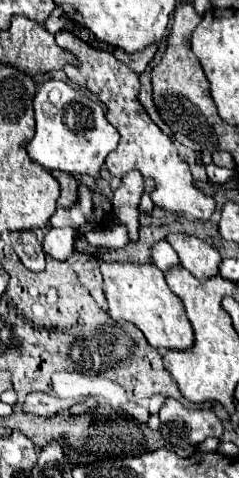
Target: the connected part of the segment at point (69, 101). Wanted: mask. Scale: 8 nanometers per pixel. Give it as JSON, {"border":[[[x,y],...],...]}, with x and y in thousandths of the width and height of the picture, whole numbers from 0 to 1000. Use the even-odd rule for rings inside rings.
{"border":[[[205,165],[163,178],[155,199],[138,207],[138,228],[146,228],[146,282],[113,299],[121,328],[205,358],[247,354],[297,366],[414,370],[414,354],[439,341],[439,328],[498,299],[498,278],[439,249],[423,220],[339,199],[297,178],[238,165]]]}

